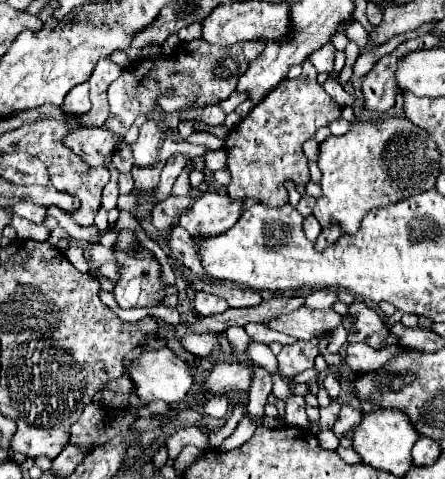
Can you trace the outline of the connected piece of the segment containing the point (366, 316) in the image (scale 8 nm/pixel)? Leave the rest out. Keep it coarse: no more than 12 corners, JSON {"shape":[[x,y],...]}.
{"shape":[[354,302],[344,316],[348,342],[384,348],[388,330],[376,310]]}

